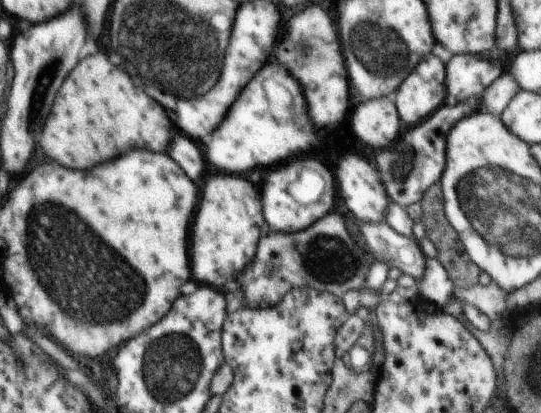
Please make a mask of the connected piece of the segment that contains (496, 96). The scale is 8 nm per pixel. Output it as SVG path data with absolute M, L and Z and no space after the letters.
M504 71L503 75L497 81L493 81L482 94L479 110L500 116L519 91L521 87L517 85L515 77L511 77L511 73Z

